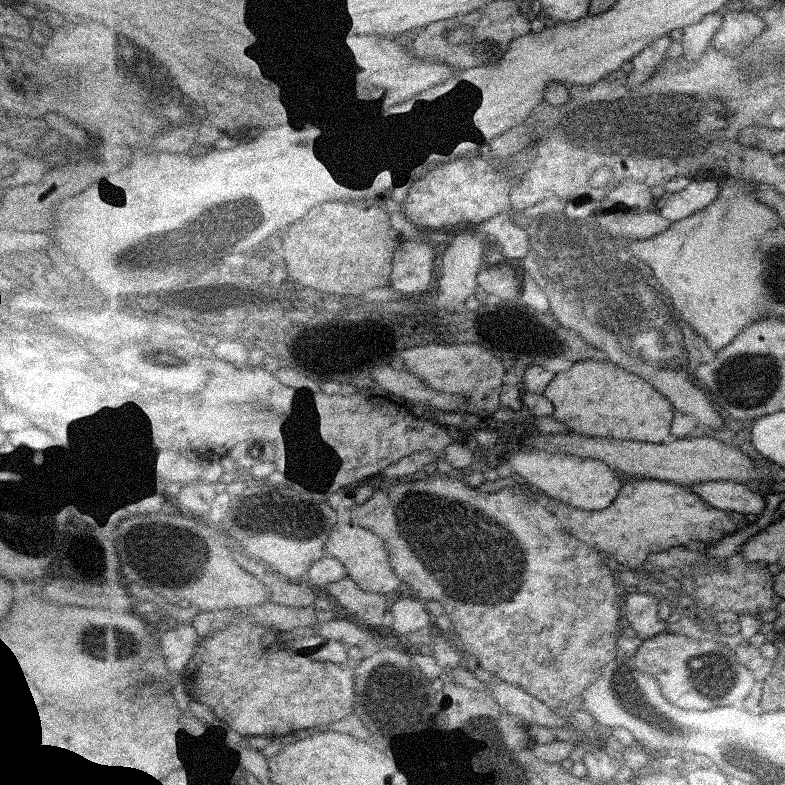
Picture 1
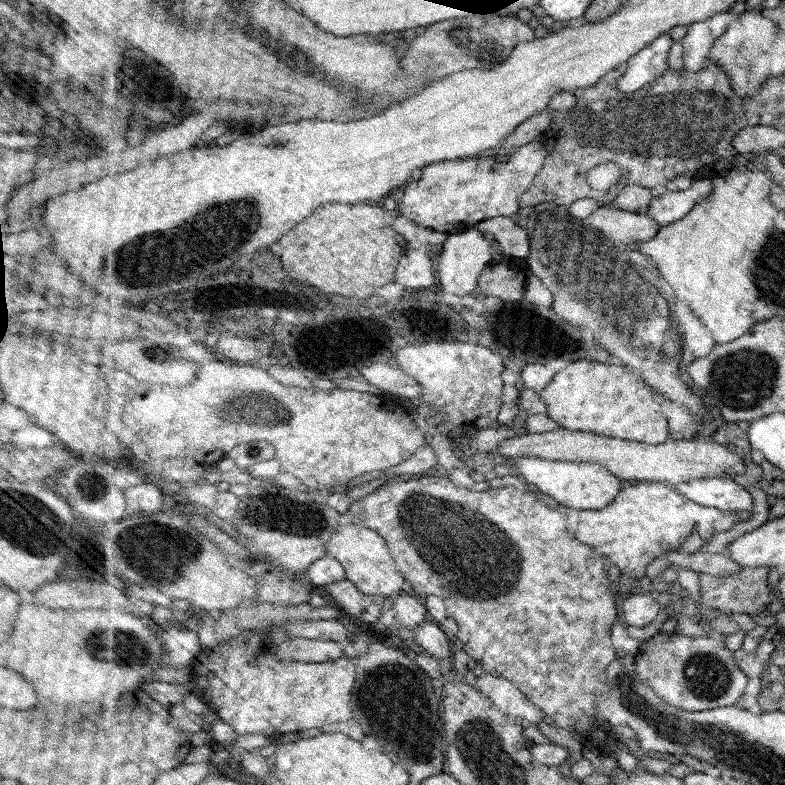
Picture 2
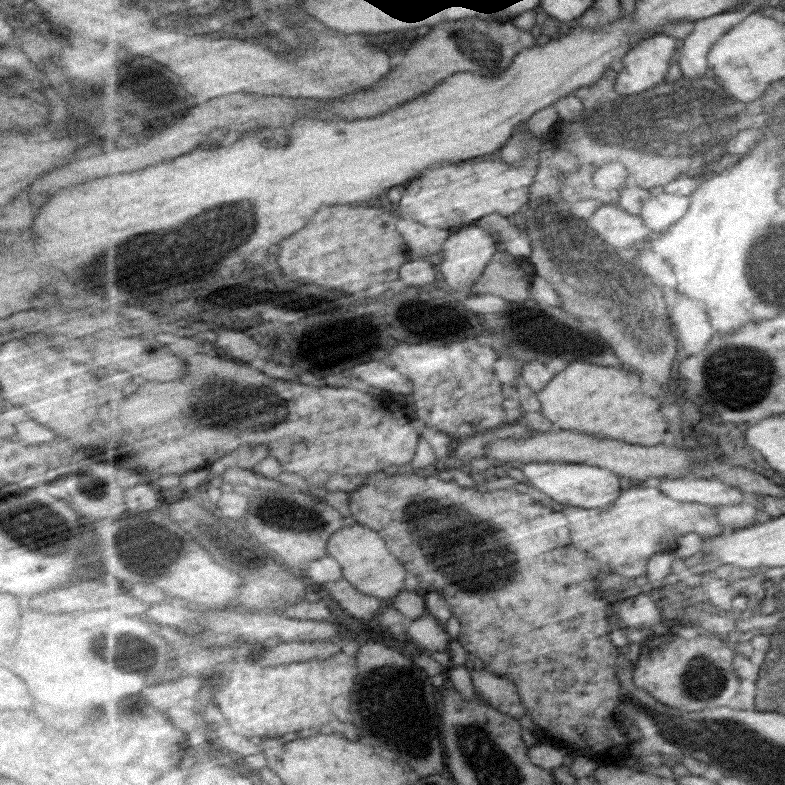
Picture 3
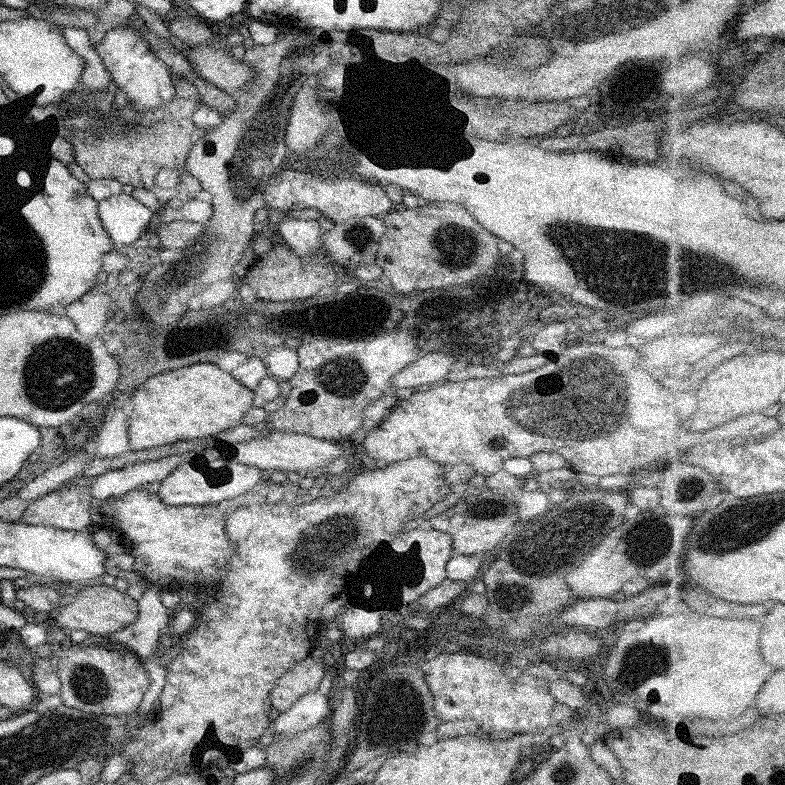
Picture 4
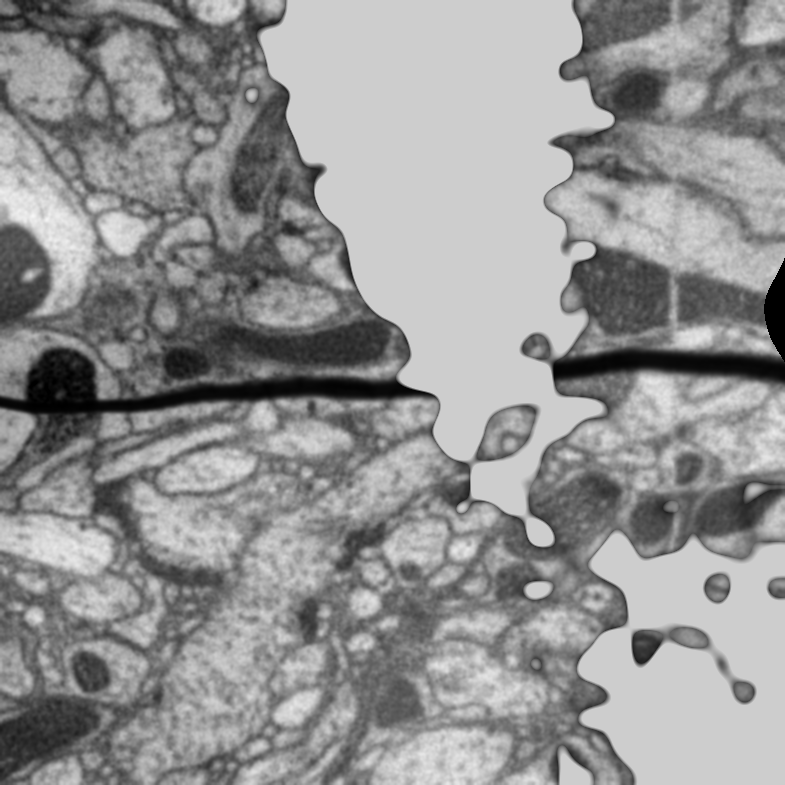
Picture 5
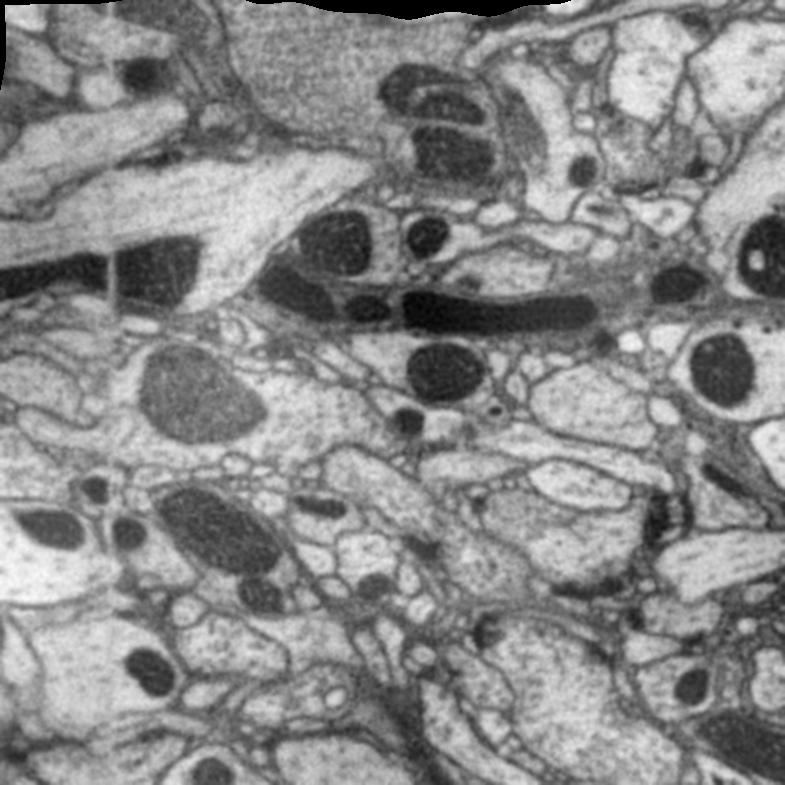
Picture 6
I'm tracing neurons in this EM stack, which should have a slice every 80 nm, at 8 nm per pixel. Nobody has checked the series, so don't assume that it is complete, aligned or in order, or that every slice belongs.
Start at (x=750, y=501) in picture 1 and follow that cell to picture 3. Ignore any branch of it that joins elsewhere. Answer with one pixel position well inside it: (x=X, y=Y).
(x=709, y=492)

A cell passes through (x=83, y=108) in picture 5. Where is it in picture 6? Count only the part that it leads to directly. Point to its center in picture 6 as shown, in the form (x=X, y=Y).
(x=688, y=108)

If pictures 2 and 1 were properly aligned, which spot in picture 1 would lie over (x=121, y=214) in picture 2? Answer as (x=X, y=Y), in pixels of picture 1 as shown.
(x=121, y=214)

